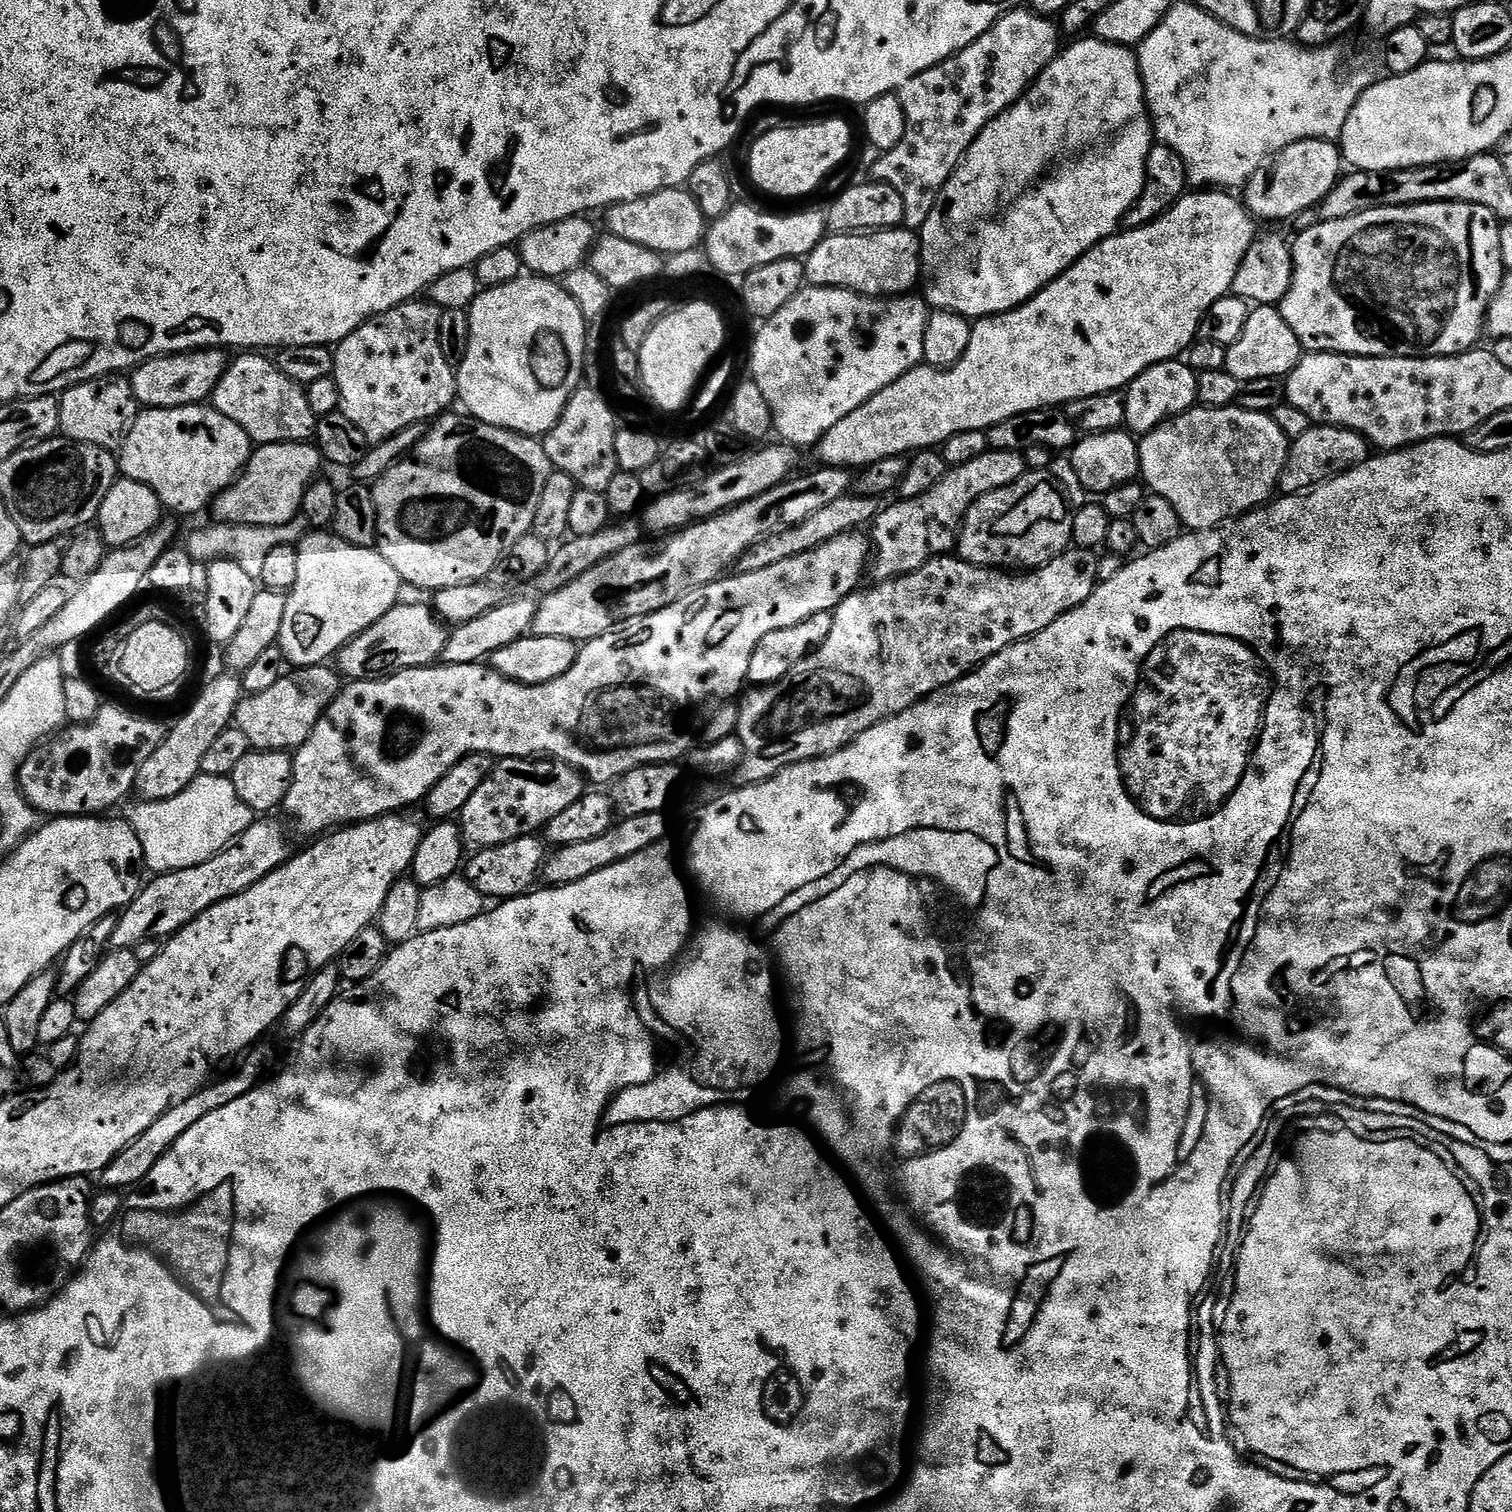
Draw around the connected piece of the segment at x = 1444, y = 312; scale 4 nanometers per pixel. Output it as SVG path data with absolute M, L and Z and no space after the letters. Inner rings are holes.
M1449 200L1433 204L1407 204L1397 208L1371 208L1362 214L1337 220L1315 222L1300 237L1290 244L1292 253L1292 281L1288 293L1284 295L1278 307L1282 318L1290 325L1290 330L1298 334L1298 342L1305 353L1340 352L1345 358L1361 356L1457 356L1477 347L1476 339L1486 328L1488 304L1504 281L1506 269L1502 262L1502 250L1498 250L1498 230L1501 221L1486 210L1486 206L1477 204L1455 204Z

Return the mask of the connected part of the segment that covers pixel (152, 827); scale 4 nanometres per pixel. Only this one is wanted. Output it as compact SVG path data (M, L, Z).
M195 776L174 798L165 800L140 800L136 804L127 805L126 819L128 825L138 834L138 842L142 842L142 854L147 871L152 874L165 872L177 872L178 870L190 870L190 866L198 866L210 858L214 858L224 849L229 842L242 830L246 830L252 824L254 814L238 794L234 794L234 786L227 776Z

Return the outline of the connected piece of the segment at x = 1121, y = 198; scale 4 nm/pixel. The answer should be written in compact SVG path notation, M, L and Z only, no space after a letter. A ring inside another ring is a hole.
M1076 38L1072 45L1057 52L1056 57L1038 74L1034 83L1020 99L1015 100L1002 114L998 114L980 131L978 138L964 152L954 174L942 186L926 222L918 229L920 237L920 266L922 269L922 296L933 309L953 312L969 318L997 316L1014 310L1056 280L1078 258L1082 258L1095 244L1101 244L1121 227L1124 215L1136 205L1144 189L1146 158L1154 143L1152 119L1144 101L1144 87L1136 53L1129 45L1111 44L1105 40Z

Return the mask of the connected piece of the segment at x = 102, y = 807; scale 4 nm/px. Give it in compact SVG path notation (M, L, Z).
M105 703L98 710L98 714L91 720L89 724L74 724L65 727L63 730L47 737L43 742L36 745L28 757L20 763L18 773L18 783L20 785L20 793L28 799L28 805L36 809L37 813L43 814L48 818L59 818L61 816L100 816L107 808L115 806L119 800L127 801L130 793L136 786L136 775L142 766L142 762L146 762L146 758L150 758L150 754L154 754L154 750L158 750L158 746L164 741L166 735L165 725L160 725L156 720L147 720L144 716L135 716L132 712L127 712L124 708L115 708L114 705Z

